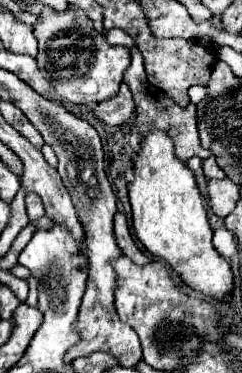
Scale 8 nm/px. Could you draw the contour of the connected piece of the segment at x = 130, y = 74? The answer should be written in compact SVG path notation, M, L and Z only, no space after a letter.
M111 29L107 31L107 41L111 45L125 45L129 51L131 51L131 65L127 67L125 71L125 81L133 93L133 99L135 99L135 107L137 107L137 119L135 119L135 125L139 127L141 135L149 133L151 127L157 127L157 129L163 129L169 133L169 137L173 139L175 143L175 155L181 159L181 161L187 161L191 157L209 157L209 151L201 147L201 141L199 141L199 133L197 133L197 107L193 103L189 103L185 109L181 109L171 97L167 97L161 89L157 87L151 87L147 85L147 75L145 75L145 69L143 69L143 59L141 59L141 53L139 49L135 47L135 41L133 37L123 31L123 29Z

